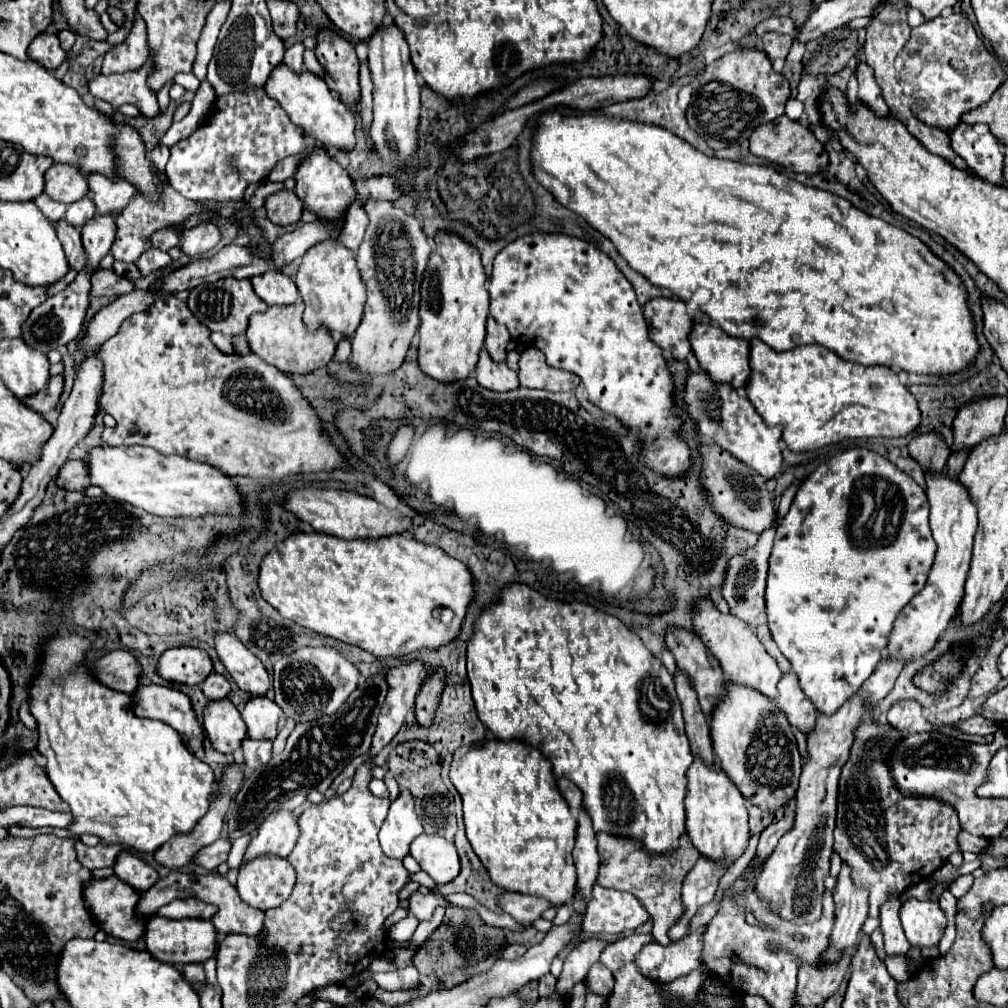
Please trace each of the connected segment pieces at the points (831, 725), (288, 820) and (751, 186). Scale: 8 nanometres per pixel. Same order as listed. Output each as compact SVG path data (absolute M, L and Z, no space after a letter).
M880 661L876 665L872 677L868 677L862 689L852 695L834 715L818 713L816 729L808 735L808 755L804 757L800 787L796 791L796 815L794 825L780 839L778 847L766 861L762 875L758 877L756 891L760 891L760 901L768 901L772 905L772 913L784 917L786 921L802 919L804 923L812 923L820 919L822 913L822 895L824 895L824 879L830 873L830 857L832 849L832 831L836 823L836 795L838 795L838 777L840 769L848 761L850 745L854 741L854 729L860 723L860 717L866 711L872 711L880 699L884 699L896 677L900 675L902 665L894 661Z
M290 811L272 813L264 819L256 837L252 837L242 863L252 861L252 857L260 857L264 853L288 857L294 849L296 839L298 839L298 823L292 817L292 813Z
M544 113L538 119L538 123L540 127L534 135L534 145L532 145L532 171L536 175L536 181L540 181L548 191L552 191L558 203L578 213L580 217L584 217L602 235L606 235L622 253L622 257L628 261L628 265L634 271L642 273L652 285L672 291L682 301L690 301L698 297L700 311L706 313L714 323L718 323L728 335L740 337L746 341L758 337L760 341L764 341L776 351L790 351L790 349L796 349L796 345L820 343L830 351L834 351L844 361L862 363L862 365L886 365L908 373L936 375L936 377L960 373L962 369L968 369L968 365L976 361L980 353L980 343L974 331L974 319L968 307L968 293L964 283L954 273L954 269L950 269L918 237L906 233L904 229L894 227L878 217L872 217L856 209L850 201L834 193L796 183L786 175L774 171L772 167L744 165L738 161L706 157L704 153L688 145L684 139L656 125L630 123L608 115L562 117L560 113Z

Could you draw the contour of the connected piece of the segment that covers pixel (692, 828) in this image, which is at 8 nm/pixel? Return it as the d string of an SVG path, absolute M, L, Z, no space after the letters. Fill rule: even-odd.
M694 759L688 769L688 795L684 803L686 833L700 857L708 857L724 869L734 865L734 861L744 855L750 841L748 809L740 789L728 779L724 771L716 771L716 767L708 767L700 759Z

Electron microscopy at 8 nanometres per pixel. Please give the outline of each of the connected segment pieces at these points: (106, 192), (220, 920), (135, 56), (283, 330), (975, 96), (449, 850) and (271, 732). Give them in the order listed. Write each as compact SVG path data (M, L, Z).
M98 173L88 177L88 187L98 215L118 215L134 197L134 187L128 181L110 181Z
M172 871L168 877L158 879L156 885L152 885L148 891L144 891L144 895L140 897L140 901L136 905L136 915L140 915L140 917L154 915L154 913L158 913L158 909L162 905L168 905L176 899L188 899L188 897L196 897L204 903L210 903L210 905L218 907L216 915L212 917L212 925L216 929L218 941L222 941L224 935L232 935L232 933L242 933L242 935L250 935L250 937L260 937L262 935L264 911L248 907L240 899L240 895L236 893L236 887L230 885L220 875L188 875L188 873L182 873L182 871Z
M136 11L128 37L104 55L102 73L112 75L112 73L136 71L136 69L140 69L140 65L144 65L144 59L148 59L146 29L144 29L144 21L142 21L140 13Z
M298 301L288 307L268 307L266 313L252 315L248 331L246 331L252 353L256 353L268 365L278 367L282 373L306 375L306 373L326 367L330 359L334 357L336 343L326 329L308 333L302 323L302 311L304 311L304 303Z
M952 13L952 15L940 15L932 21L926 21L924 25L912 29L912 35L908 39L908 45L902 49L902 53L896 57L896 71L900 87L904 89L904 95L910 101L912 113L920 121L924 121L930 127L952 131L956 125L960 125L962 115L976 109L978 105L984 105L990 101L992 93L1002 85L1004 71L998 57L994 57L982 43L982 39L976 35L970 19L964 13Z
M420 835L410 845L410 855L418 861L422 871L426 871L438 885L450 883L460 873L460 861L454 843L438 835Z
M266 697L250 699L242 709L242 719L248 725L250 739L272 741L276 739L280 729L286 725L286 717L282 709Z

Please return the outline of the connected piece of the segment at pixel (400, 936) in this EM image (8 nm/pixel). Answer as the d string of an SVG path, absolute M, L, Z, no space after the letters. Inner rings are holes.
M410 913L388 929L388 936L397 941L407 940L412 937L418 924L419 921Z

